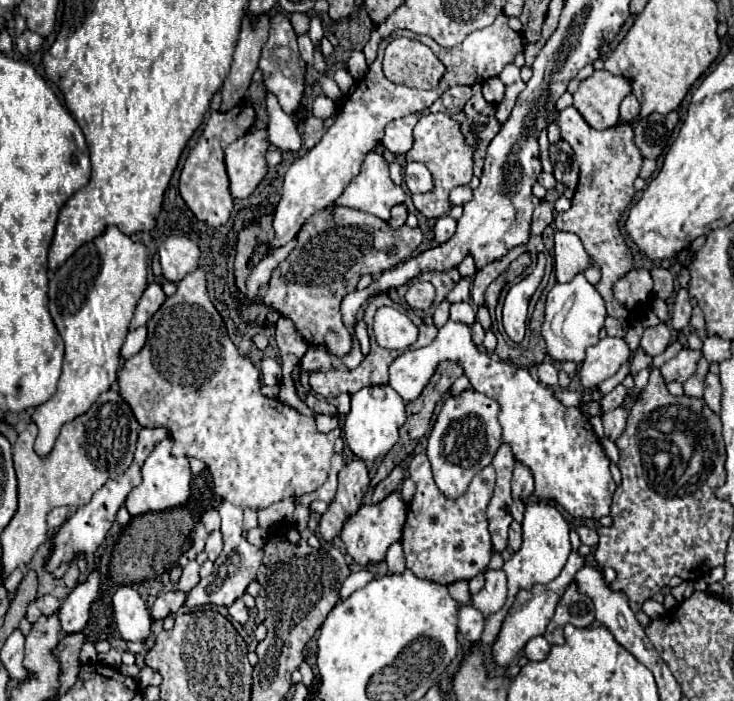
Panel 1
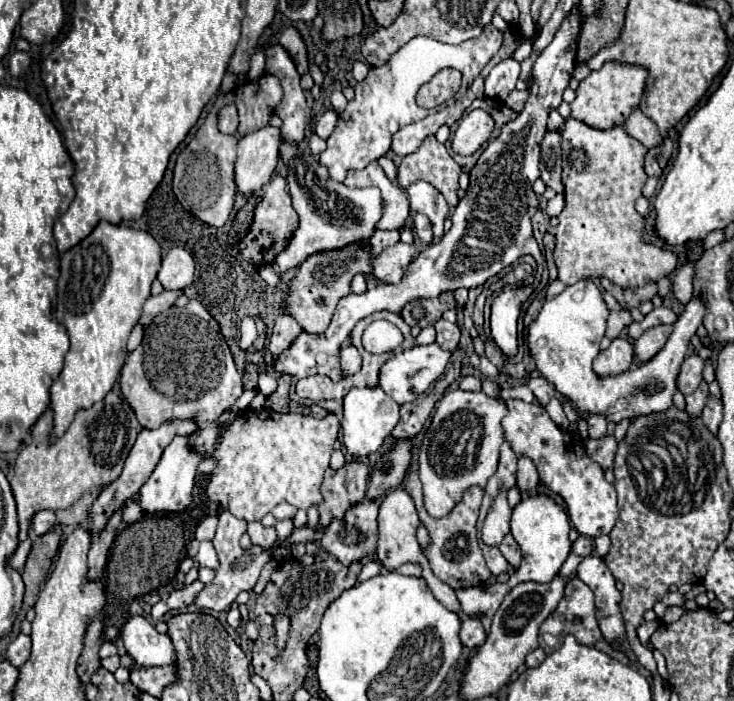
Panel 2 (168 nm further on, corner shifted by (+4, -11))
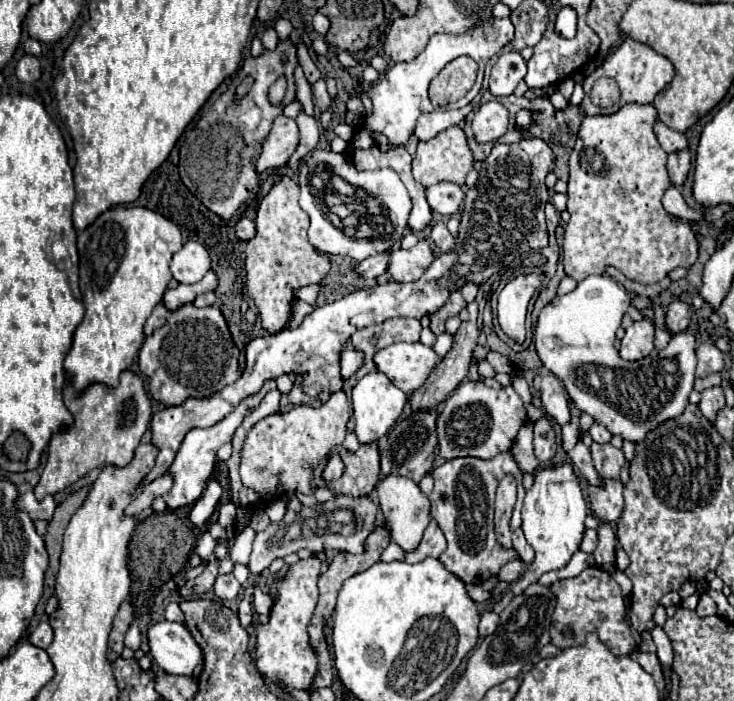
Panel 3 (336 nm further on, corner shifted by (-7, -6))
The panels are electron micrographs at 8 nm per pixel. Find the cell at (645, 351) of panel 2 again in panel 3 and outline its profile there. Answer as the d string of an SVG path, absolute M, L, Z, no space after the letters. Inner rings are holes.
M672 300L666 310L666 330L670 334L678 334L686 330L692 324L692 316L694 316L692 306L688 306L682 300Z

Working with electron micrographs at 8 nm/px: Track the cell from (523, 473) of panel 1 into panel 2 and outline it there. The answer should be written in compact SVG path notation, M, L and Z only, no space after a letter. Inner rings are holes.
M521 457L519 459L519 467L517 467L517 487L523 491L523 493L531 493L539 483L539 473L537 473L537 467L535 463L529 459L529 457Z

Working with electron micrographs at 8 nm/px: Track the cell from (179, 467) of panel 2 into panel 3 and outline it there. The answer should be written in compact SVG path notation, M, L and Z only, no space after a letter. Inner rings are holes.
M274 380L264 382L264 386L260 388L258 394L244 398L244 400L242 400L224 420L220 420L218 424L214 424L214 426L210 426L210 428L194 428L194 430L190 430L190 432L186 434L186 438L184 438L184 442L182 442L178 454L176 454L176 460L174 460L174 464L172 464L170 470L168 470L168 476L174 480L170 492L164 496L168 508L180 508L180 506L194 504L194 502L202 496L202 490L206 488L206 482L208 482L208 478L210 478L210 474L212 474L212 470L214 470L214 462L216 462L216 452L218 452L218 448L220 448L222 444L226 444L226 442L232 440L232 436L234 436L236 428L242 424L242 420L260 404L260 400L262 400L262 398L266 396L266 392L270 392L272 388L276 388L276 382L274 382Z

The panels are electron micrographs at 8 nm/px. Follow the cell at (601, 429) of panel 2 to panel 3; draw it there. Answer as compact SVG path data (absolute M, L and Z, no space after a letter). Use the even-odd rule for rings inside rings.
M594 422L588 432L590 432L592 440L598 442L598 444L606 444L606 442L610 442L610 438L612 438L612 434L608 432L608 428L606 428L606 426L600 426L598 422Z

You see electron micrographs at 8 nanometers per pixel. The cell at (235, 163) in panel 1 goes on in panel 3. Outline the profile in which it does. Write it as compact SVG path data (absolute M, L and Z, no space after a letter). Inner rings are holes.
M278 116L272 124L268 138L262 142L262 154L256 160L256 172L262 174L266 170L286 166L288 158L298 146L298 126L292 118Z

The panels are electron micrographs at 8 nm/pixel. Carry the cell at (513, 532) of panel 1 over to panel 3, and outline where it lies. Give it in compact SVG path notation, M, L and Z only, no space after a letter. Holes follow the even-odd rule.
M520 528L512 532L512 546L514 546L514 550L518 552L518 556L522 558L524 564L530 564L530 562L534 560L534 550L532 550L532 546L526 542L526 538L524 538L524 534L522 534Z

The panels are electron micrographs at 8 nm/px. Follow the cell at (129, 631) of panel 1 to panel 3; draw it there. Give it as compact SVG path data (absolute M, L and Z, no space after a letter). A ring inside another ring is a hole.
M156 622L148 628L146 640L152 658L168 674L192 674L202 662L202 650L184 624Z

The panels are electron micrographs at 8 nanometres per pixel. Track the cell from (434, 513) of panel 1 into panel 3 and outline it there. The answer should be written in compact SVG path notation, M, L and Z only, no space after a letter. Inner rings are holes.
M510 452L498 454L492 460L456 458L432 472L434 490L428 496L432 504L430 514L448 540L448 548L438 560L462 582L482 584L498 574L508 560L518 556L514 550L504 550L494 536L494 492L502 474L513 477L522 474Z

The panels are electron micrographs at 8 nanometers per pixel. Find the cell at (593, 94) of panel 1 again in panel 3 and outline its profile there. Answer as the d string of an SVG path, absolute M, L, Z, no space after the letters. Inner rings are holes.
M626 38L626 40L622 42L622 46L618 46L618 48L614 50L614 54L612 54L608 60L604 60L604 64L602 64L600 68L596 68L596 70L584 80L584 92L586 92L586 98L584 98L584 102L582 102L584 112L586 112L586 116L612 114L612 112L616 112L618 108L622 108L622 106L628 104L628 102L652 104L654 96L672 80L672 76L674 76L674 66L672 66L672 62L670 62L668 58L664 58L664 56L658 54L658 52L654 52L654 50L652 50L650 46L646 46L646 44L640 44L640 42L636 42L636 40ZM606 76L608 76L608 78L614 78L616 84L618 84L618 88L620 88L620 102L618 102L616 106L612 106L612 108L600 108L600 106L592 104L592 100L590 100L592 84L594 84L598 78L606 78Z

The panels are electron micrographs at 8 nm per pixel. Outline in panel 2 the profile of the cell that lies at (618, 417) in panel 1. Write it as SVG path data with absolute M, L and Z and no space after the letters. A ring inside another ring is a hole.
M613 437L601 439L585 439L585 453L601 465L601 469L611 469L617 453L617 441Z

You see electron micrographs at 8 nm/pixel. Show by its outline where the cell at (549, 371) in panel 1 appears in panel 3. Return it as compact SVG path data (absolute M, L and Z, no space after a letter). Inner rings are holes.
M554 374L542 376L540 396L542 396L542 406L544 406L546 414L550 418L554 418L556 424L562 426L570 420L568 396L566 396L566 390L564 390L564 384L560 382L560 378L556 378Z

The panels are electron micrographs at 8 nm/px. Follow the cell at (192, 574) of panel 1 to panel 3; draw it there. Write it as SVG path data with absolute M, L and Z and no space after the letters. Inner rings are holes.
M206 532L206 534L200 538L198 546L196 546L196 554L198 554L202 560L206 560L206 558L214 552L214 546L216 546L216 540L212 540L212 536Z

